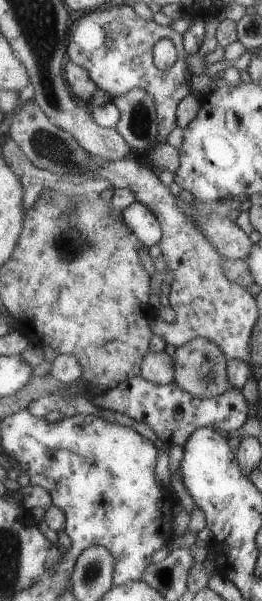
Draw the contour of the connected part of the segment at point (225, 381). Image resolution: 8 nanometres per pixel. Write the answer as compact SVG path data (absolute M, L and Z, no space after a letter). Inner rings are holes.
M197 337L185 346L178 347L174 354L176 381L196 397L212 399L229 392L233 388L230 379L229 358L215 341Z

